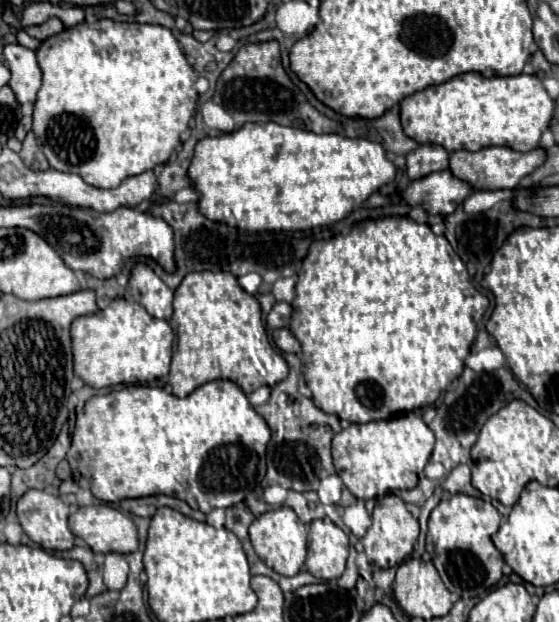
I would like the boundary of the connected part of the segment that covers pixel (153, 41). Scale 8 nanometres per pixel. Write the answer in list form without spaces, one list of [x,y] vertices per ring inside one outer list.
[[[94,19],[94,21],[84,21],[78,23],[74,27],[64,29],[58,35],[48,37],[46,41],[40,43],[38,51],[36,51],[36,59],[40,63],[42,69],[42,87],[38,91],[38,99],[34,103],[34,125],[32,131],[50,163],[52,169],[56,171],[64,171],[64,173],[76,173],[80,175],[88,185],[100,187],[100,189],[110,189],[116,187],[124,177],[130,175],[140,175],[144,171],[154,169],[158,163],[168,163],[172,153],[176,151],[176,147],[182,141],[182,133],[188,129],[188,123],[194,115],[196,109],[196,101],[198,101],[198,93],[194,89],[196,83],[196,73],[192,69],[192,65],[186,61],[180,43],[176,41],[174,33],[168,27],[162,25],[142,25],[142,23],[122,23],[122,21],[112,21],[112,19]]]

